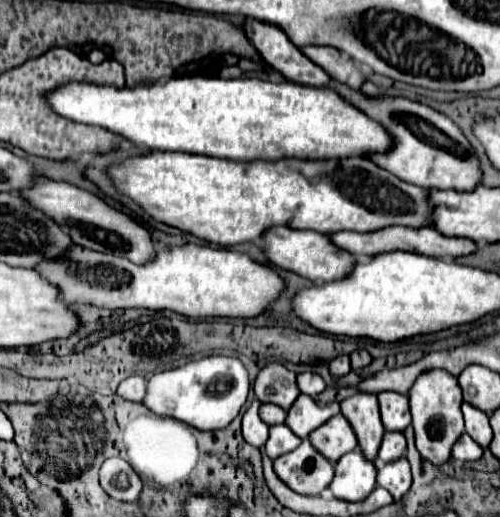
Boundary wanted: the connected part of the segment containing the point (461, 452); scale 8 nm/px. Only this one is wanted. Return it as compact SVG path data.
M460 435L460 439L452 447L452 457L458 461L476 461L482 457L482 447L468 435Z

